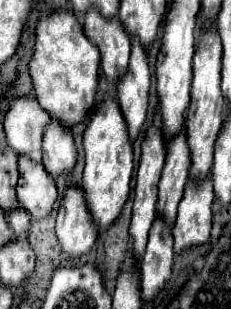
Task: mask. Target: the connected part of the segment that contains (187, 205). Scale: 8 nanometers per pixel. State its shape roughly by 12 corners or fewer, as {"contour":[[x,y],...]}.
{"contour":[[211,180],[187,186],[173,226],[175,256],[209,242]]}

